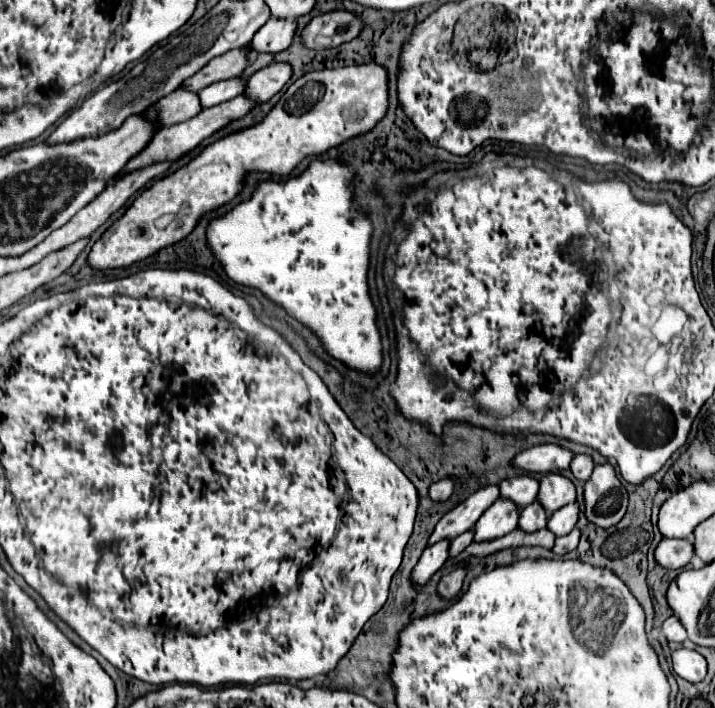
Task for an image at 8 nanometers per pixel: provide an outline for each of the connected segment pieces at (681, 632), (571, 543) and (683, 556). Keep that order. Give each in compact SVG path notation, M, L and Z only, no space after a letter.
M669 616L669 618L663 622L661 630L665 632L665 636L667 636L669 642L681 644L683 640L687 640L687 632L685 632L683 624L679 624L679 618L677 618L677 616Z
M573 528L573 532L571 532L571 534L561 536L561 538L557 538L557 540L555 540L553 552L555 552L555 554L559 554L559 556L563 556L563 554L567 554L567 552L575 550L575 548L577 548L577 544L579 544L579 538L581 538L579 528Z
M663 538L659 542L657 550L655 550L655 560L663 568L677 570L677 568L685 568L693 554L695 554L693 540L669 540L669 538Z

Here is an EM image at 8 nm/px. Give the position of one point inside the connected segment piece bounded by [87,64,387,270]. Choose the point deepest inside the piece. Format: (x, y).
(322, 109)

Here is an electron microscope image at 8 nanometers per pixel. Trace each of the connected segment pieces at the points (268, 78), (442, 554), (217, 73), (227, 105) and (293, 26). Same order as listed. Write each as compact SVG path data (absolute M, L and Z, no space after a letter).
M273 62L265 68L261 68L259 72L255 72L249 80L247 80L247 88L245 94L259 100L259 102L267 102L271 96L275 96L293 76L293 68L287 62Z
M443 540L439 544L431 544L431 546L425 548L419 564L415 566L415 572L411 574L411 580L417 586L425 584L447 562L447 558L449 558L449 554L447 554L449 544L451 544L451 540Z
M243 46L243 48L237 48L235 52L227 52L215 60L211 60L211 64L207 64L195 76L185 80L183 88L189 92L199 92L213 82L241 76L243 70L249 66L249 54L251 52L247 52L247 46Z
M237 96L233 100L227 100L223 104L217 104L217 106L211 106L211 108L205 108L201 110L195 118L187 120L187 122L181 122L181 124L175 124L175 126L169 126L169 128L163 128L155 134L155 138L147 144L147 148L137 154L133 160L129 160L129 164L121 170L121 174L129 172L129 170L137 170L141 166L149 166L153 162L163 162L163 160L177 160L179 156L187 154L189 150L193 150L197 144L201 144L205 138L209 138L211 134L215 134L217 130L225 128L229 122L233 120L239 120L241 116L245 116L247 112L251 112L255 106L255 100L247 100L247 96Z
M269 18L265 26L259 28L255 34L253 42L249 48L253 52L283 52L291 46L293 38L297 32L297 20L279 20L279 18Z

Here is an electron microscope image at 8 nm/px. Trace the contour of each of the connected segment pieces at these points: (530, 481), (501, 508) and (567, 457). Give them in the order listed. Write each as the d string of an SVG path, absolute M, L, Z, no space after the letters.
M513 476L513 478L505 478L499 484L499 490L501 490L501 498L511 498L517 506L525 508L539 494L539 480L531 476Z
M497 500L493 506L485 510L485 514L475 524L475 542L493 540L505 536L507 532L517 528L521 508L515 508L511 500Z
M539 444L539 446L533 446L533 448L517 454L513 464L527 472L545 474L545 472L555 472L555 470L557 472L567 470L571 460L573 460L571 450L561 448L557 444Z

